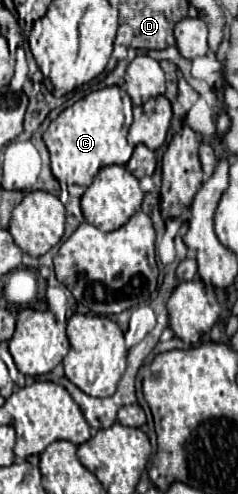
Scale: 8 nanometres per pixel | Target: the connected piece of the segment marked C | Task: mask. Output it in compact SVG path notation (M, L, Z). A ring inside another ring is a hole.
M105 87L91 91L61 115L51 121L43 133L43 141L51 153L51 171L59 183L65 185L91 185L99 169L107 165L125 165L133 153L127 143L127 131L133 122L133 105L121 87Z

